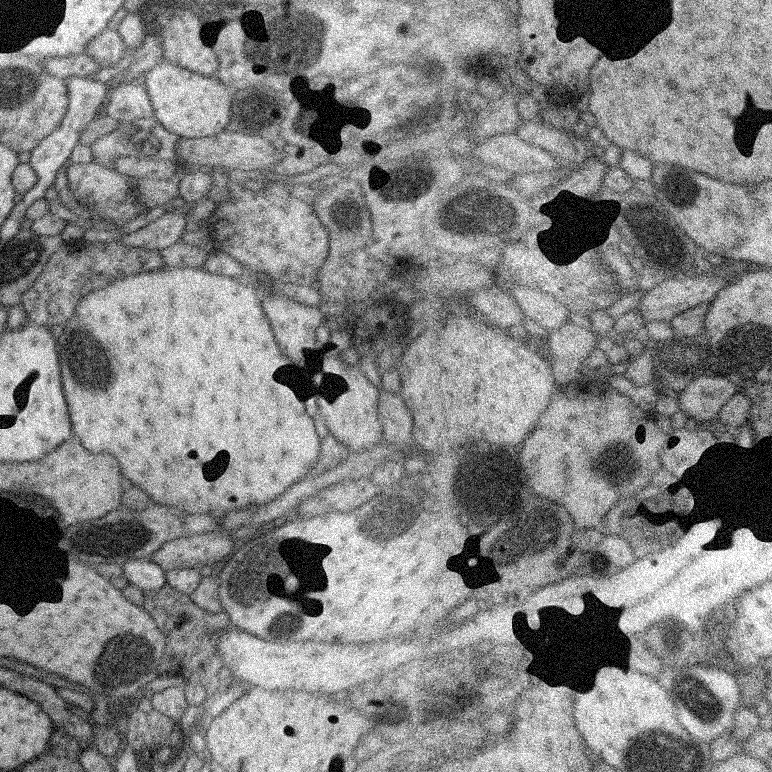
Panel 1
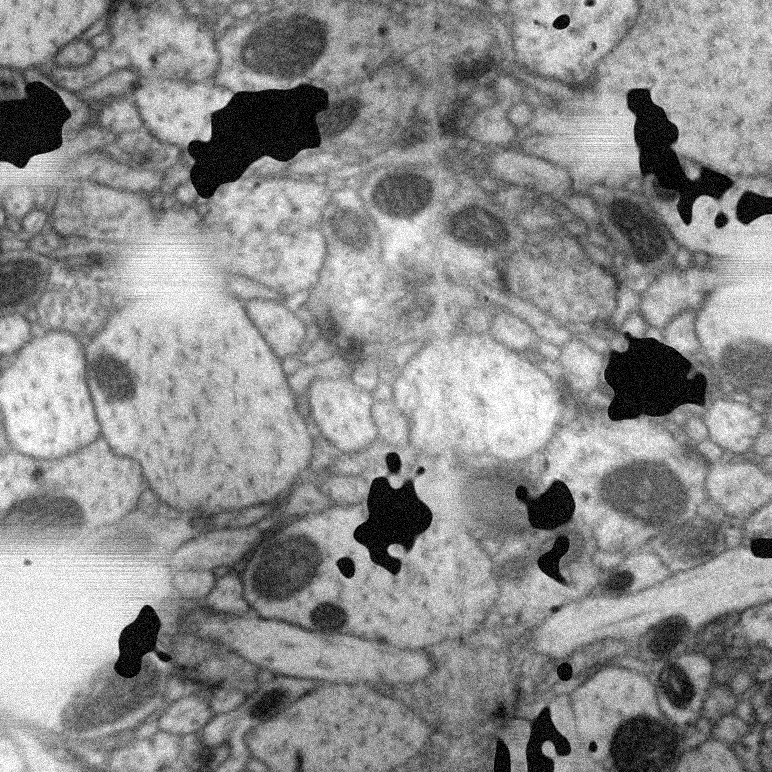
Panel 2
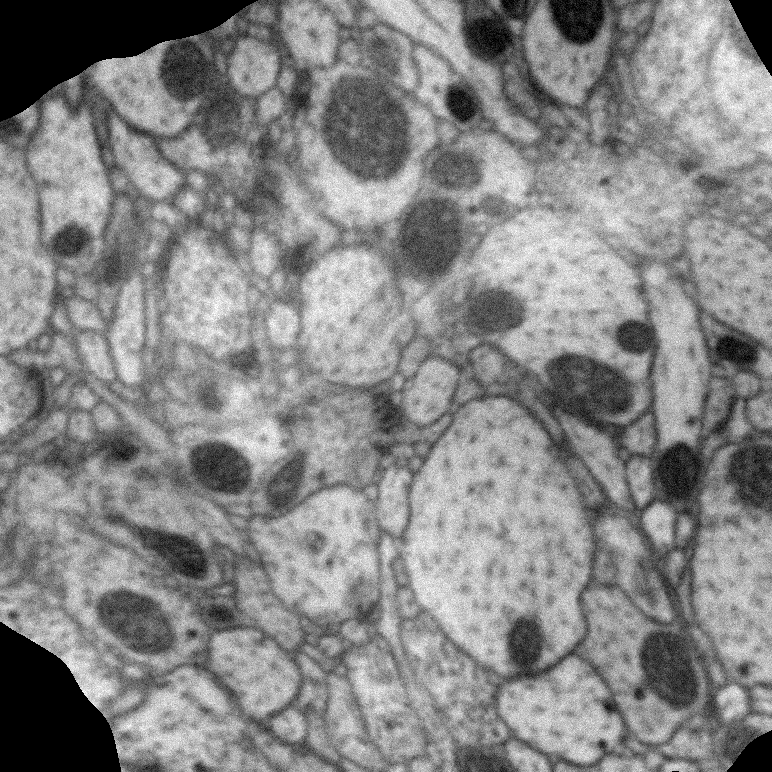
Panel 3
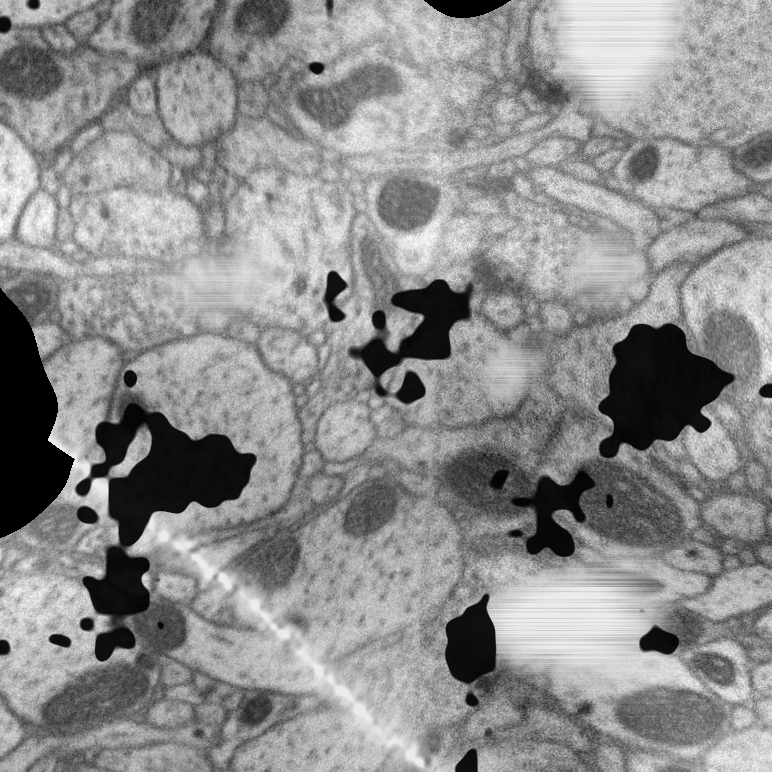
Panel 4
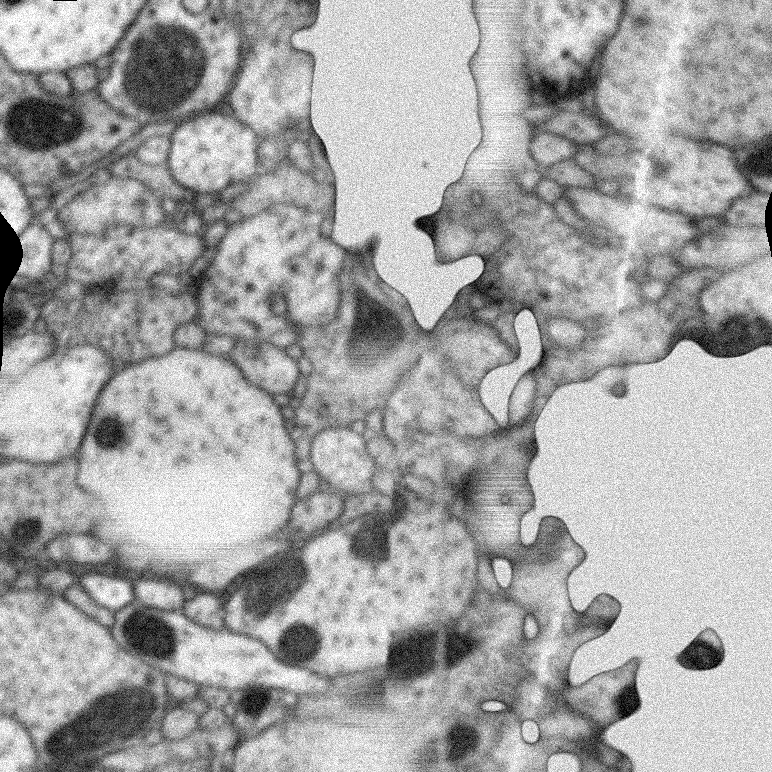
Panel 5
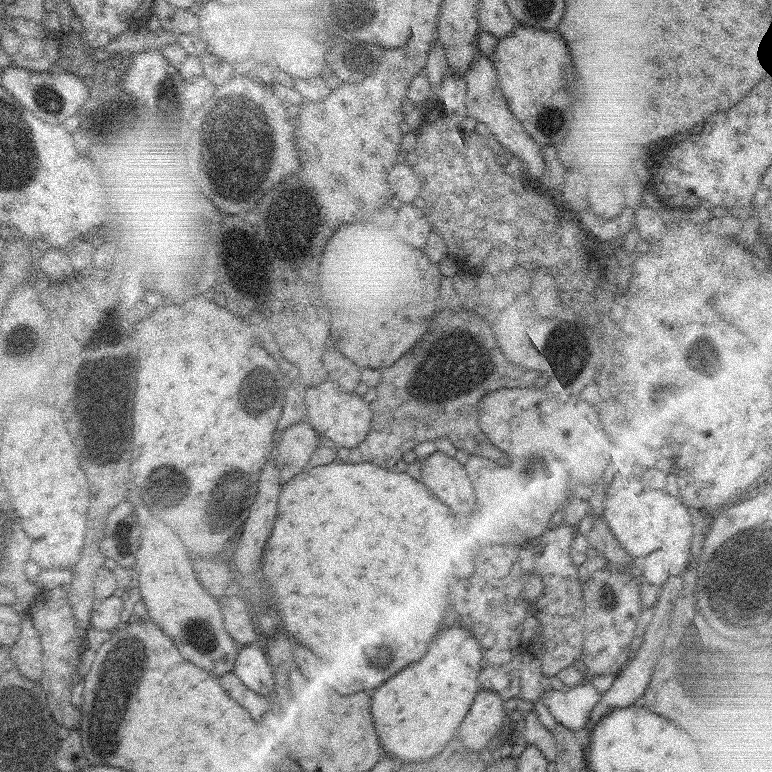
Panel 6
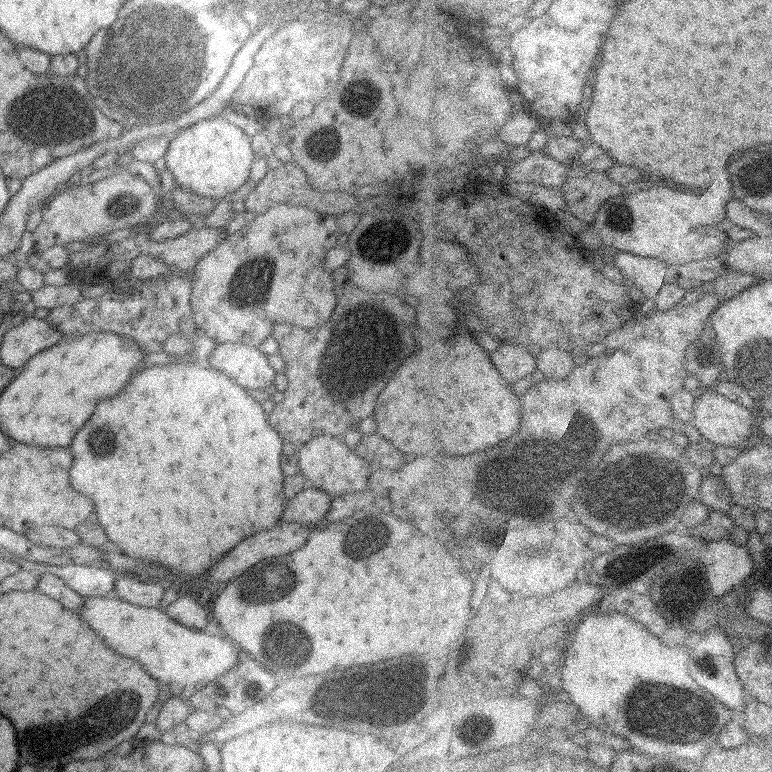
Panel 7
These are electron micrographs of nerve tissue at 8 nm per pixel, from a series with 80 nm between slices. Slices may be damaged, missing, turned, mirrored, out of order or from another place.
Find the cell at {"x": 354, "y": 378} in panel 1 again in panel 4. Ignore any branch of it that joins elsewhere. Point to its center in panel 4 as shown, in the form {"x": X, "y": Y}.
{"x": 343, "y": 429}

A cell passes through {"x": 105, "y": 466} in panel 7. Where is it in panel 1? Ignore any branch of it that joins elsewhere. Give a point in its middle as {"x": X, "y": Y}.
{"x": 184, "y": 378}

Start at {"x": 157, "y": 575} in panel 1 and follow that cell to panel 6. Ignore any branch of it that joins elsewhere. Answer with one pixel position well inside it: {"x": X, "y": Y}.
{"x": 252, "y": 667}

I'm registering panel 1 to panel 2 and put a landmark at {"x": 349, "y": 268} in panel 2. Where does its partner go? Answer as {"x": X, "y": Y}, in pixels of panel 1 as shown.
{"x": 351, "y": 262}

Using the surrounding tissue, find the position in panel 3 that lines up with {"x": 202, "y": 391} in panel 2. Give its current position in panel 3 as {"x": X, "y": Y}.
{"x": 476, "y": 536}

